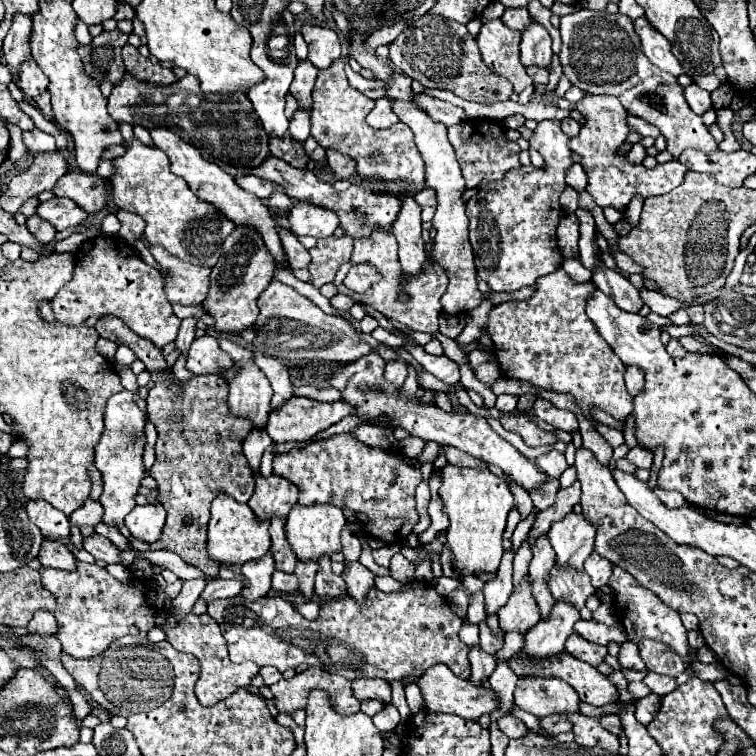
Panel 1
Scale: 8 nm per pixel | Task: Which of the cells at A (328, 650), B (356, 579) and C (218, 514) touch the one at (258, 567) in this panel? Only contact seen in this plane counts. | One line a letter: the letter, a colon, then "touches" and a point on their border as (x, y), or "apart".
A: touches (252, 599)
B: apart
C: touches (255, 559)

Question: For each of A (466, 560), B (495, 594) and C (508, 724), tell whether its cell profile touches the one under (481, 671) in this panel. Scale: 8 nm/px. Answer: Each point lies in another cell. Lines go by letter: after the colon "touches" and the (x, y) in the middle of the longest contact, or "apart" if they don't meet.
A: apart
B: apart
C: apart

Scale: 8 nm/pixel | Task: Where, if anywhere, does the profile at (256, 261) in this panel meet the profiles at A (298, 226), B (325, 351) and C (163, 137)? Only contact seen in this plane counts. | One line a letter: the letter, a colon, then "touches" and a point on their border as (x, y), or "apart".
A: apart
B: touches (257, 299)
C: touches (262, 239)

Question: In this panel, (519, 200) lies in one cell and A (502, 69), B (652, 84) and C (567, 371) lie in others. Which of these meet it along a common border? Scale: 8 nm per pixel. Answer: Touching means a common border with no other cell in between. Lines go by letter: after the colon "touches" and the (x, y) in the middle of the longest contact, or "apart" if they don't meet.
A: apart
B: apart
C: touches (546, 274)

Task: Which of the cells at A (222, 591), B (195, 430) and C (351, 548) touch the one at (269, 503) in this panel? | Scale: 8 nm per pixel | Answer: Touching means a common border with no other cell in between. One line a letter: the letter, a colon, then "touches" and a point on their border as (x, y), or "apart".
A: apart
B: touches (254, 488)
C: apart

